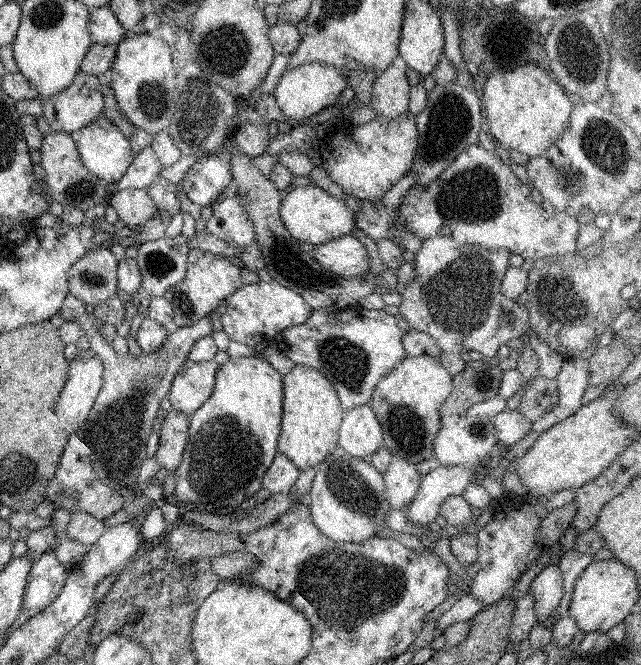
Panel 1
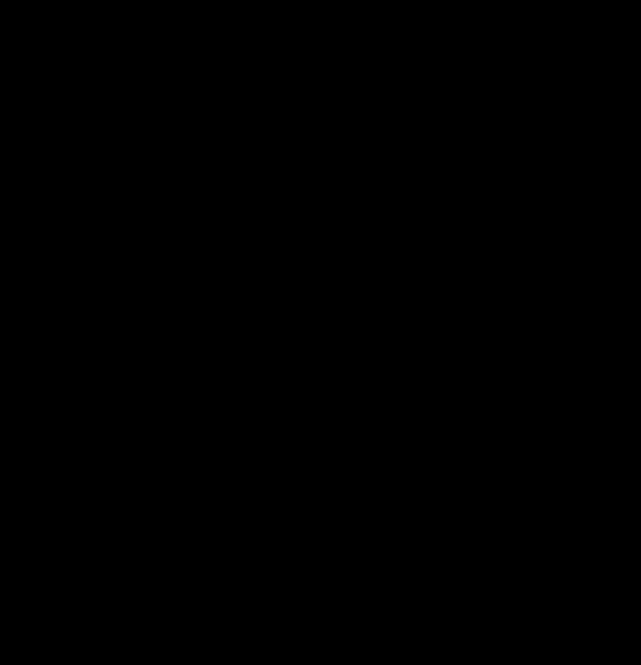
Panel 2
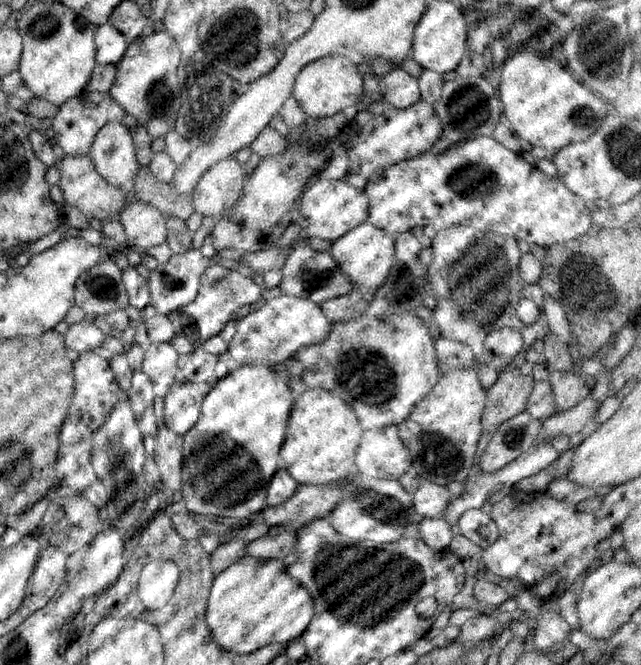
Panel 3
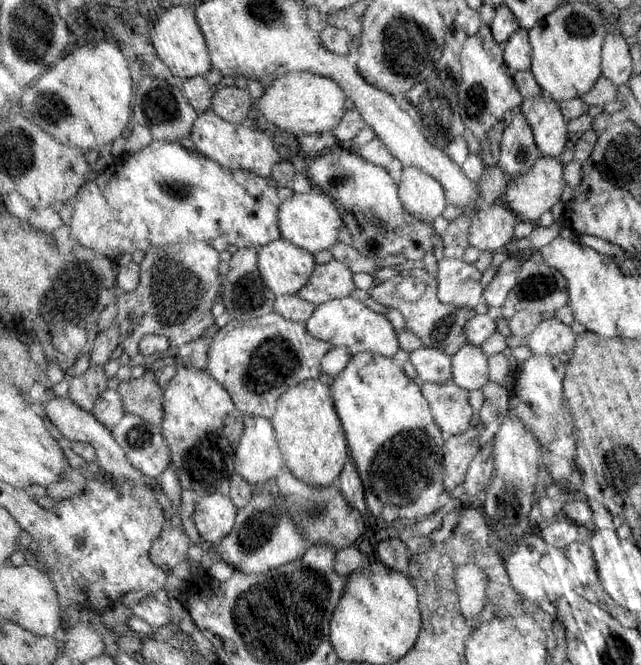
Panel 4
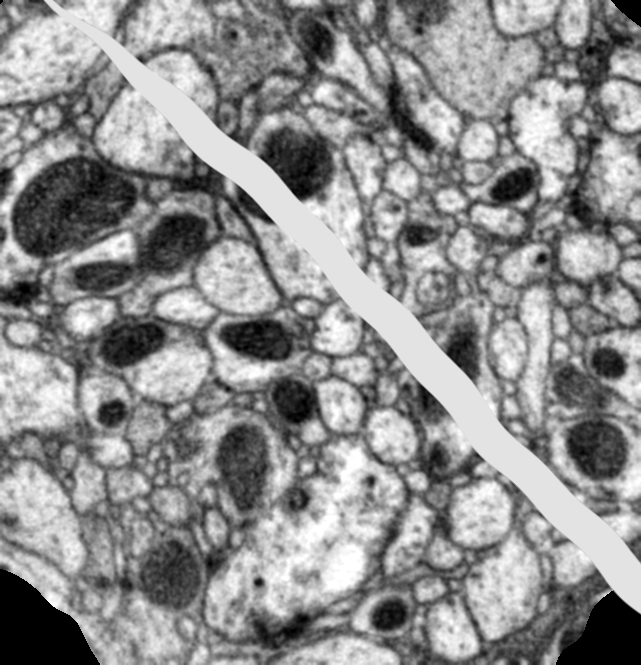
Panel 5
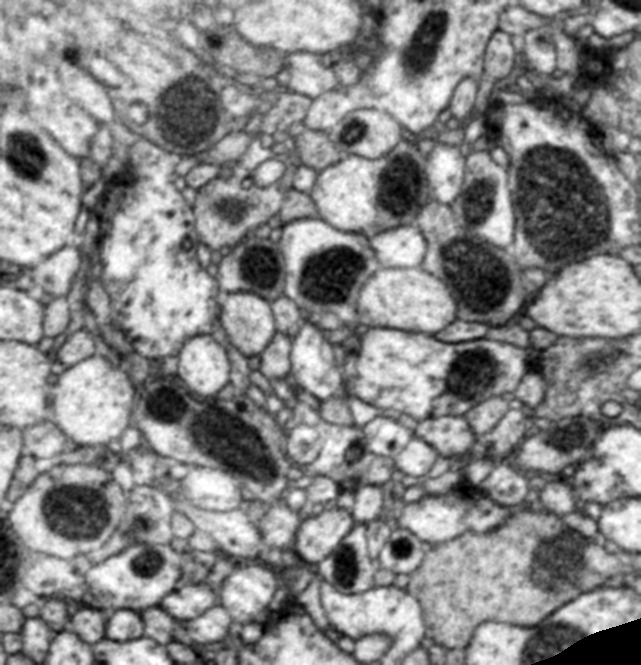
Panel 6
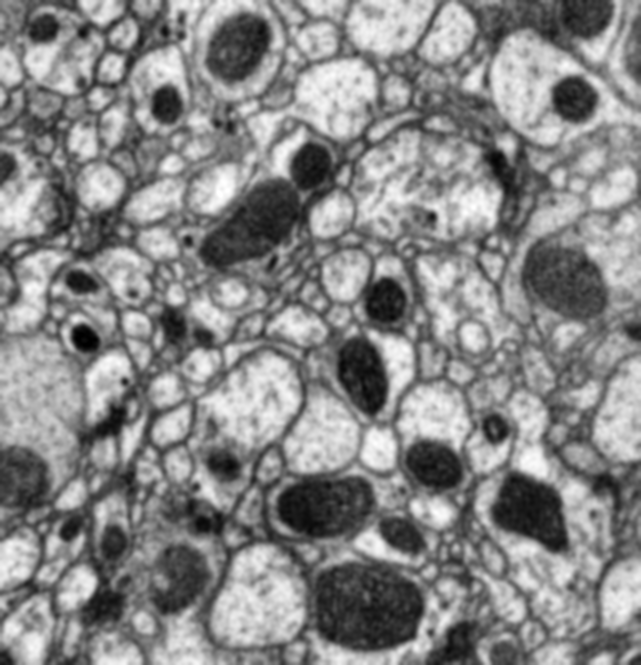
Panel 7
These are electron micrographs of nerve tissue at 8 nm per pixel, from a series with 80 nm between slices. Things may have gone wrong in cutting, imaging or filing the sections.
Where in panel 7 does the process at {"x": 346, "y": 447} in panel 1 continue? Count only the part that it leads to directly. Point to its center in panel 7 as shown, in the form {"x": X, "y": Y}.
{"x": 379, "y": 455}

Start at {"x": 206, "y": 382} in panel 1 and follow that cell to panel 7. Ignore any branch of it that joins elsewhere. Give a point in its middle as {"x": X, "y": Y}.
{"x": 169, "y": 429}

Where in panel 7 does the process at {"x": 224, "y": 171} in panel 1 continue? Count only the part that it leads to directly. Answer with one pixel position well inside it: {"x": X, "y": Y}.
{"x": 213, "y": 190}

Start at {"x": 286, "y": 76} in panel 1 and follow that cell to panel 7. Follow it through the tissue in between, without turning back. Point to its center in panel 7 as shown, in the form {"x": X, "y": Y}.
{"x": 341, "y": 99}

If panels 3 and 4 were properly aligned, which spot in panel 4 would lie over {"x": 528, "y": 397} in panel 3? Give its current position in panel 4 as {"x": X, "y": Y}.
{"x": 123, "y": 399}

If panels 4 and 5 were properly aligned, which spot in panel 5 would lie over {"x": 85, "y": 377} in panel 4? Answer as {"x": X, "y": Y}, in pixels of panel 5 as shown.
{"x": 127, "y": 494}

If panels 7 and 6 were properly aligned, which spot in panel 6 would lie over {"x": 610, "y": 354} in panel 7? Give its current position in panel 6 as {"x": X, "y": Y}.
{"x": 246, "y": 58}

